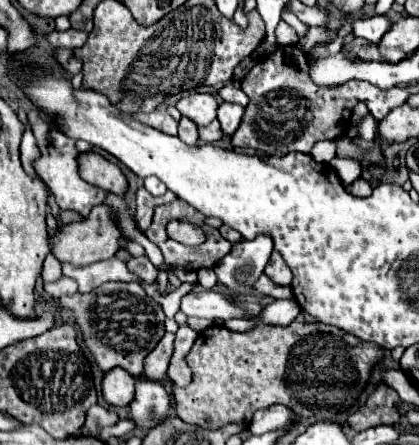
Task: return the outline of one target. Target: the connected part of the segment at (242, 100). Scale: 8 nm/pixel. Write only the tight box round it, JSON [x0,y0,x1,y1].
[220,82,248,106]

